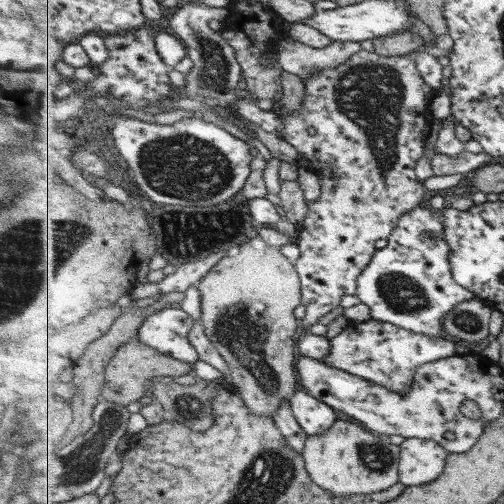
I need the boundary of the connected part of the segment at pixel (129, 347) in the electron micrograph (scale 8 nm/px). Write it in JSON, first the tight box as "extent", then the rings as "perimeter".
{"extent":[101,338,193,408],"perimeter":[[[133,338],[131,341],[122,344],[105,367],[106,381],[103,392],[101,392],[101,399],[114,402],[114,404],[120,405],[121,408],[141,400],[145,389],[151,387],[151,378],[169,376],[176,380],[176,377],[190,374],[193,370],[193,364],[159,352],[156,348],[150,347],[139,340],[139,338]]]}

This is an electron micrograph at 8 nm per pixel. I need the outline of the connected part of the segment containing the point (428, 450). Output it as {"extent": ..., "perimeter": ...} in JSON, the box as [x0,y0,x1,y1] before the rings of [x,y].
{"extent":[400,439,448,486],"perimeter":[[[405,439],[401,444],[400,483],[421,486],[441,478],[447,466],[448,452],[437,441]]]}

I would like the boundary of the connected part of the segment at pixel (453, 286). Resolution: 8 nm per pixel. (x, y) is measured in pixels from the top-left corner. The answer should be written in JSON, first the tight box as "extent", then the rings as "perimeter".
{"extent":[357,203,477,338],"perimeter":[[[426,203],[415,207],[400,218],[400,223],[387,240],[388,245],[376,252],[372,262],[369,263],[358,281],[357,296],[372,308],[373,319],[396,324],[413,332],[428,334],[433,338],[451,338],[443,326],[444,316],[461,302],[477,298],[469,289],[457,284],[454,279],[450,263],[452,250],[445,238],[447,237],[445,237],[444,220],[441,214],[427,206]]]}

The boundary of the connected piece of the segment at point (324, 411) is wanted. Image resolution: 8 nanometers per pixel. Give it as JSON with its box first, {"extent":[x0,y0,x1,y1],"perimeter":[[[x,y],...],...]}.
{"extent":[291,388,337,436],"perimeter":[[[303,388],[291,399],[292,411],[308,436],[321,436],[337,420],[337,411]]]}

